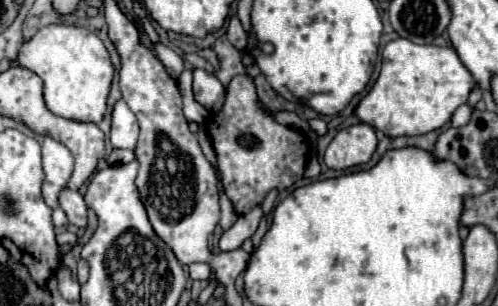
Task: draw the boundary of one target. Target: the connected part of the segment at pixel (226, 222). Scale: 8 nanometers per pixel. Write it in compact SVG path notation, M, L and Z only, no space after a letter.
M221 194L221 196L219 196L219 202L221 202L221 220L219 220L219 224L221 224L221 228L223 228L223 230L227 230L227 228L231 228L231 226L235 224L237 214L235 214L233 204L229 202L229 198L227 198L225 194Z

